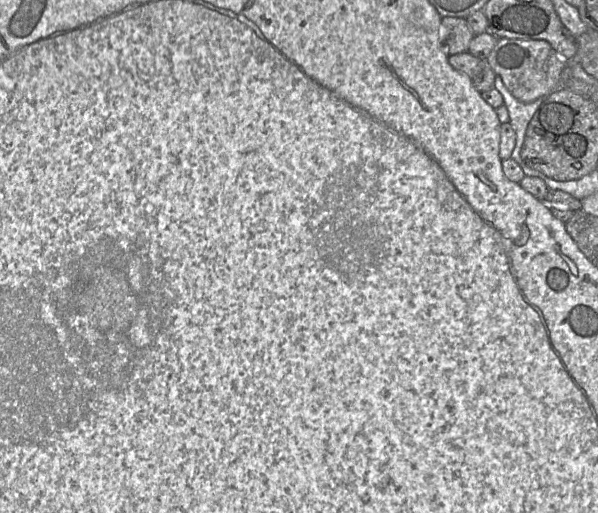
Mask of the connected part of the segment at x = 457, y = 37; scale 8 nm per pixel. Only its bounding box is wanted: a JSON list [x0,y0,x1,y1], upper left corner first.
[439,17,475,55]

